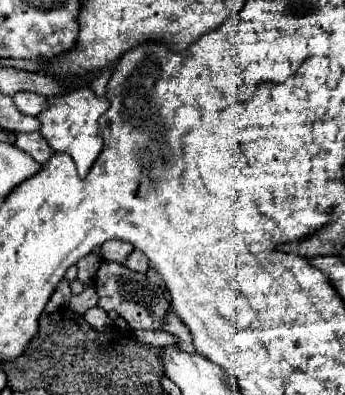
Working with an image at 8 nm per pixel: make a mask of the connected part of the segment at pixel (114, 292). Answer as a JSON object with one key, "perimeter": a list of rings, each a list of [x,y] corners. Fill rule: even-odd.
{"perimeter":[[[102,260],[94,278],[94,288],[100,296],[98,306],[104,308],[106,312],[110,310],[118,312],[118,316],[122,316],[134,330],[160,330],[162,328],[162,318],[164,318],[164,312],[170,308],[170,298],[166,292],[162,294],[160,286],[154,286],[152,282],[148,282],[144,274],[132,272],[124,264],[118,264],[118,262]]]}

